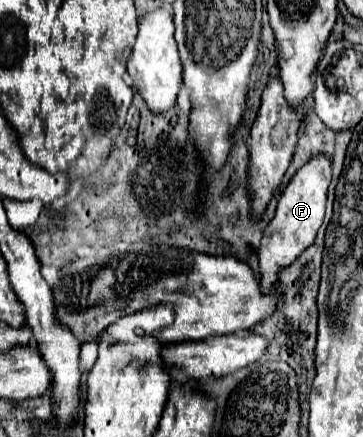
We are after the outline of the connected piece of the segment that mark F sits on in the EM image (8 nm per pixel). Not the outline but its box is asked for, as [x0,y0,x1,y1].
[259,151,333,287]

